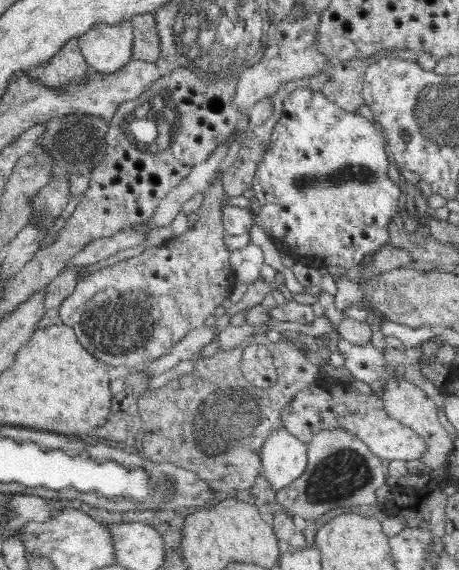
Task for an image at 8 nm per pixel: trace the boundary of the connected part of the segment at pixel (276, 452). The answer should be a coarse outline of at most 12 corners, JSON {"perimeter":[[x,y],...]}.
{"perimeter":[[286,428],[260,448],[261,474],[280,490],[307,467],[307,444]]}

